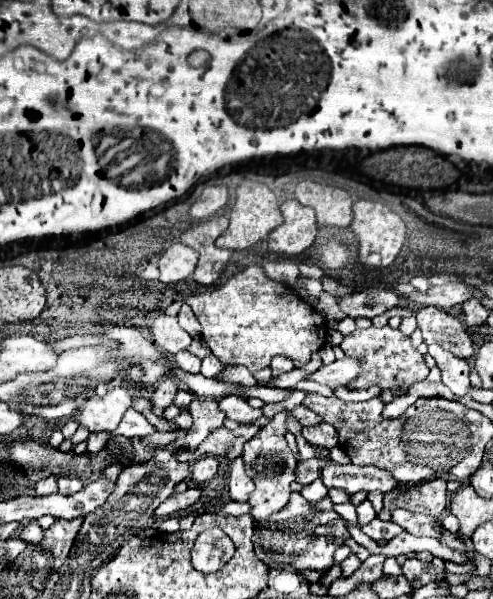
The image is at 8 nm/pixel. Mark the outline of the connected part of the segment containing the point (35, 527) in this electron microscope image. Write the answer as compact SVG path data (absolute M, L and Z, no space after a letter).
M30 520L30 522L28 522L28 526L26 526L18 536L20 536L22 540L30 542L30 544L40 544L40 542L42 542L42 538L44 538L44 530L40 528L38 520Z

